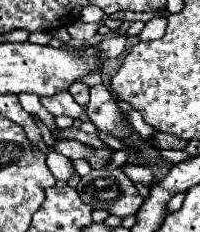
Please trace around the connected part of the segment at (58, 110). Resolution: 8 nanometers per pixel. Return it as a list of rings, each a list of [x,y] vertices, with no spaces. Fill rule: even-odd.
[[[62,91],[60,95],[52,95],[52,97],[40,97],[40,103],[48,109],[48,113],[56,115],[66,115],[72,119],[80,119],[84,115],[84,107],[78,105],[72,95],[68,91]]]

